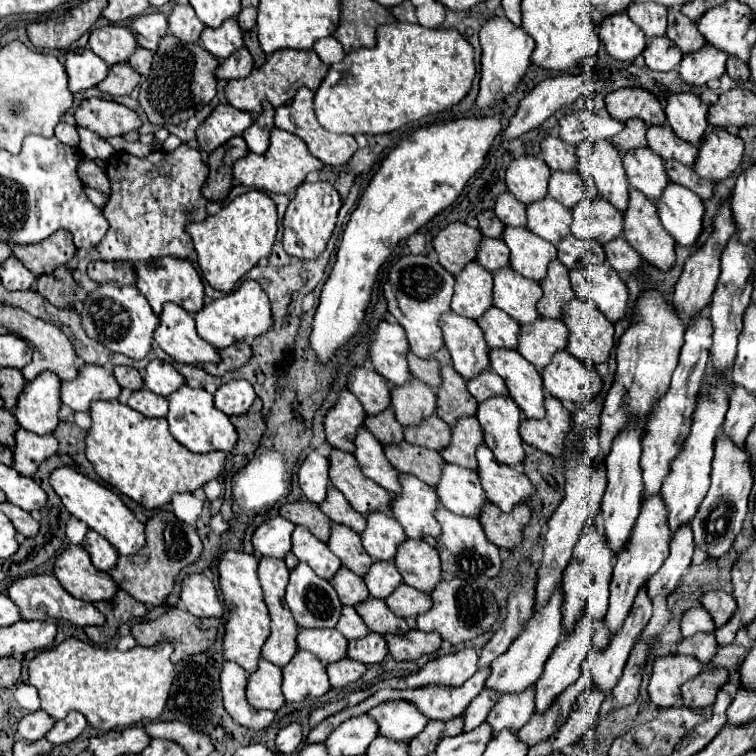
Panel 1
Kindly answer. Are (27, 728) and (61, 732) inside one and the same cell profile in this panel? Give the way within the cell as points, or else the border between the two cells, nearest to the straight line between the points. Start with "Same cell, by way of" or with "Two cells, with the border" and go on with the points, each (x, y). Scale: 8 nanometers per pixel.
Two cells, with the border (45, 738), (46, 733), (48, 733), (48, 731), (52, 729), (52, 727), (56, 724), (56, 721)

